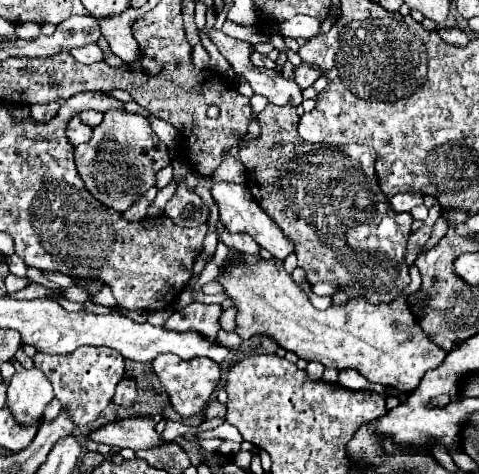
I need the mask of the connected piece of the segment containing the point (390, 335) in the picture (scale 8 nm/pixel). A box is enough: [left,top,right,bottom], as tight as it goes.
[218,260,446,392]

